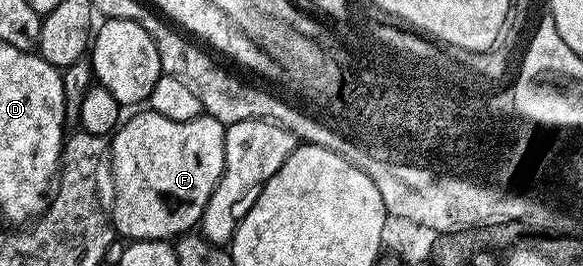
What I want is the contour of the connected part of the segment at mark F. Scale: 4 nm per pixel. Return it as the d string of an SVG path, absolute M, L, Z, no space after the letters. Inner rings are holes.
M140 110L137 116L132 116L123 121L117 127L114 135L110 140L110 161L112 160L112 172L116 175L116 201L110 204L110 215L112 223L121 237L133 240L166 240L171 241L173 238L179 238L185 234L191 233L199 225L200 219L204 216L208 203L214 194L216 187L224 174L224 134L226 125L218 122L214 117L207 114L201 114L194 117L193 120L186 122L174 122L170 118L162 118L162 114L151 110Z

